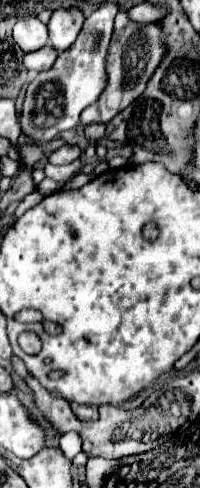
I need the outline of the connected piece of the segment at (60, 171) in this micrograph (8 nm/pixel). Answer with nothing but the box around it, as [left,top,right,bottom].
[45,159,81,185]

